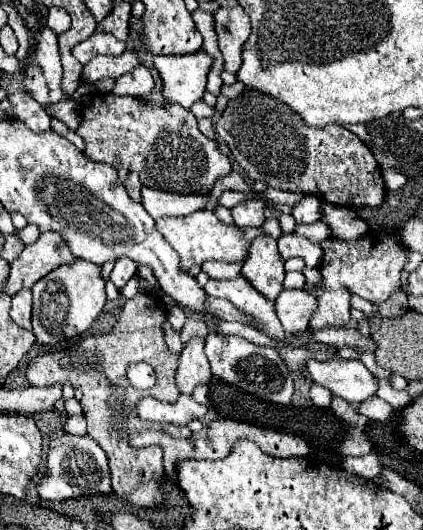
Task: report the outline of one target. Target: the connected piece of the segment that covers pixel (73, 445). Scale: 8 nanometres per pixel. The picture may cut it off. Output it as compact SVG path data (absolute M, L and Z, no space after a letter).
M63 434L59 438L51 438L45 464L49 468L49 474L37 484L37 492L43 500L69 500L69 498L81 498L81 496L111 494L107 456L101 450L101 446L89 436Z

